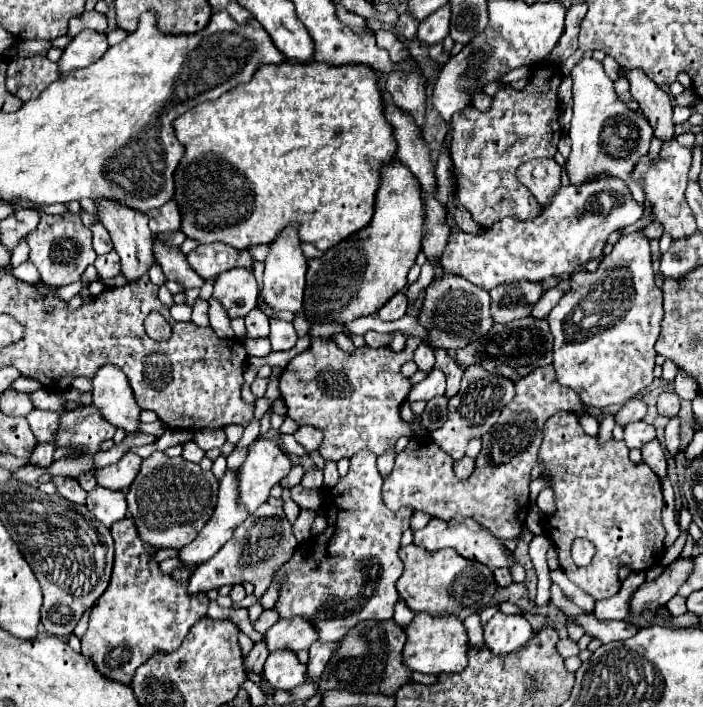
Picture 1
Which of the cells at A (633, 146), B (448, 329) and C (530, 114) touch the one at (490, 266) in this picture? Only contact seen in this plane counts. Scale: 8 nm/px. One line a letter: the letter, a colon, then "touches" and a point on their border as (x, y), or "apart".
A: touches (577, 184)
B: touches (468, 281)
C: touches (514, 216)

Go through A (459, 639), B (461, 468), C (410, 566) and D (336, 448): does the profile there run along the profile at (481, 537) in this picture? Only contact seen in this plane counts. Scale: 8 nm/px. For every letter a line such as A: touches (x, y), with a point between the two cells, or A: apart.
A: apart
B: apart
C: touches (456, 552)
D: apart

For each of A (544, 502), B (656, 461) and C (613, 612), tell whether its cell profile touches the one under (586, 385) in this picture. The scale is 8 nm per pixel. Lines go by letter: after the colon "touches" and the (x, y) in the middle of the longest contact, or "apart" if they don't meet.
A: apart
B: apart
C: apart

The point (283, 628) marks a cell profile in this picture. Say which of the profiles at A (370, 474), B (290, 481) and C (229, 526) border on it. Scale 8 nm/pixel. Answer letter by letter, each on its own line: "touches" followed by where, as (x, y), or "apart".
A: touches (303, 619)
B: apart
C: apart

